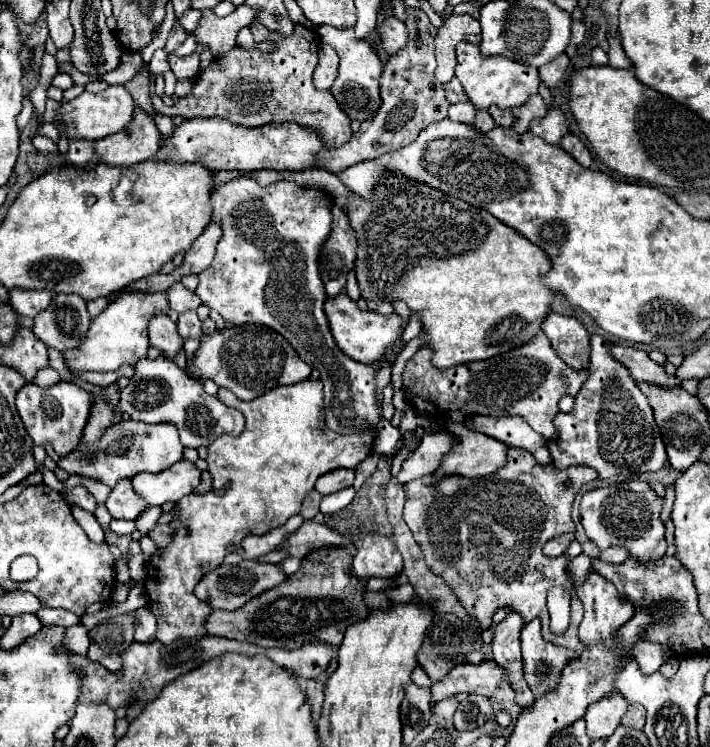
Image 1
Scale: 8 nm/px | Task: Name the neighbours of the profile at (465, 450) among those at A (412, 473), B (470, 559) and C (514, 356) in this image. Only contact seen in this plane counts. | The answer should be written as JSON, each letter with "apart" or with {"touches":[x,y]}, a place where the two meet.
{"A":{"touches":[442,459]},"B":{"touches":[472,478]},"C":{"touches":[453,421]}}

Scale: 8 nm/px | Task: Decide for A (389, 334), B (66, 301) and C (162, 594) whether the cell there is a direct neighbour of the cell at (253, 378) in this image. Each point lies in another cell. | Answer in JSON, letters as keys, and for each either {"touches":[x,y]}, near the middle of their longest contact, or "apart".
{"A":"apart","B":"apart","C":{"touches":[264,393]}}

